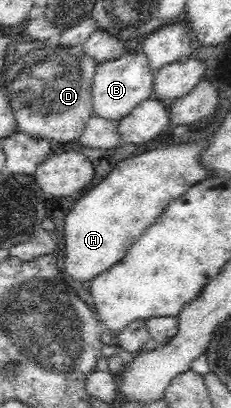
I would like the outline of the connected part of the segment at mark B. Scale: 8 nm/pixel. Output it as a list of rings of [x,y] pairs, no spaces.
[[[143,52],[124,54],[114,61],[97,65],[92,78],[90,94],[93,115],[116,123],[130,115],[139,103],[149,98],[153,75],[154,72],[149,69],[147,58]]]

